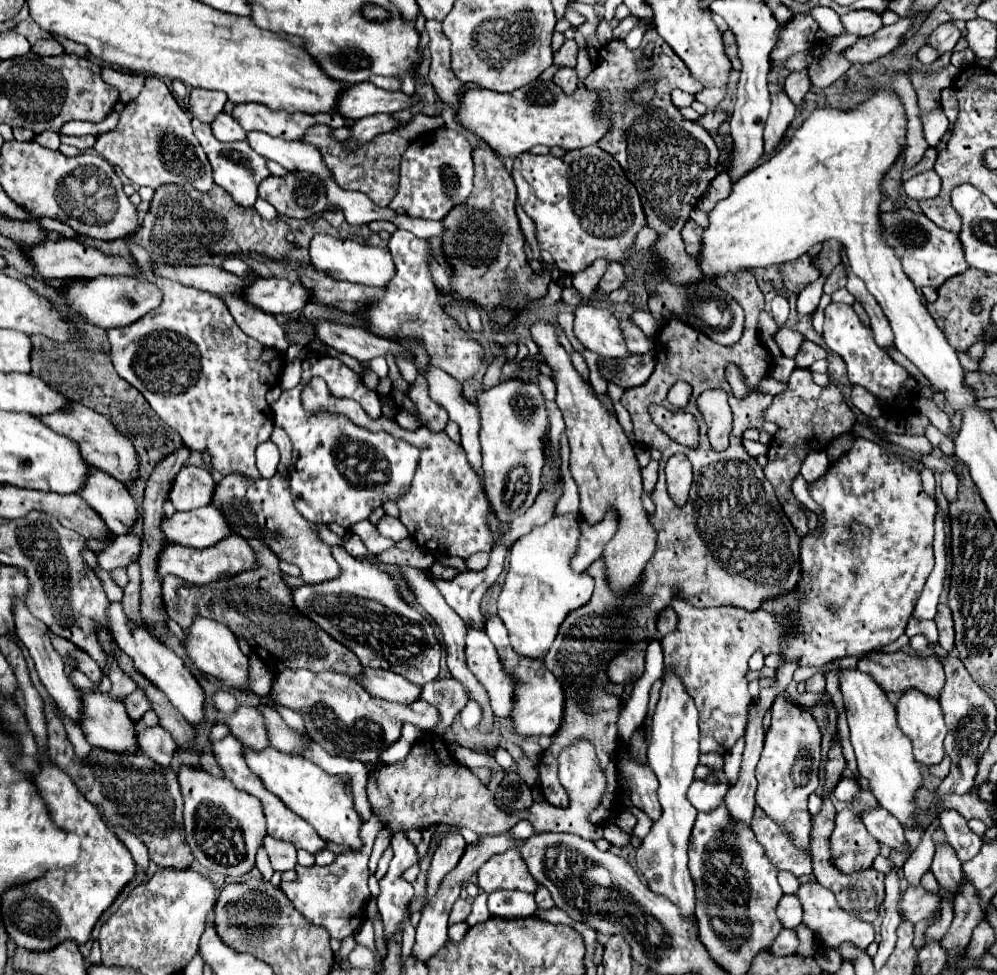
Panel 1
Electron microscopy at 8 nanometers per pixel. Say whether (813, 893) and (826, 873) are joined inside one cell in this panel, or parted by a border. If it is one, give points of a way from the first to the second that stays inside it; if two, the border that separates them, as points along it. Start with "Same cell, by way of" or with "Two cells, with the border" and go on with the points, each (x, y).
Two cells, with the border (816, 881), (822, 887), (832, 891), (838, 905), (845, 908), (849, 914), (855, 915), (862, 921), (874, 924)

